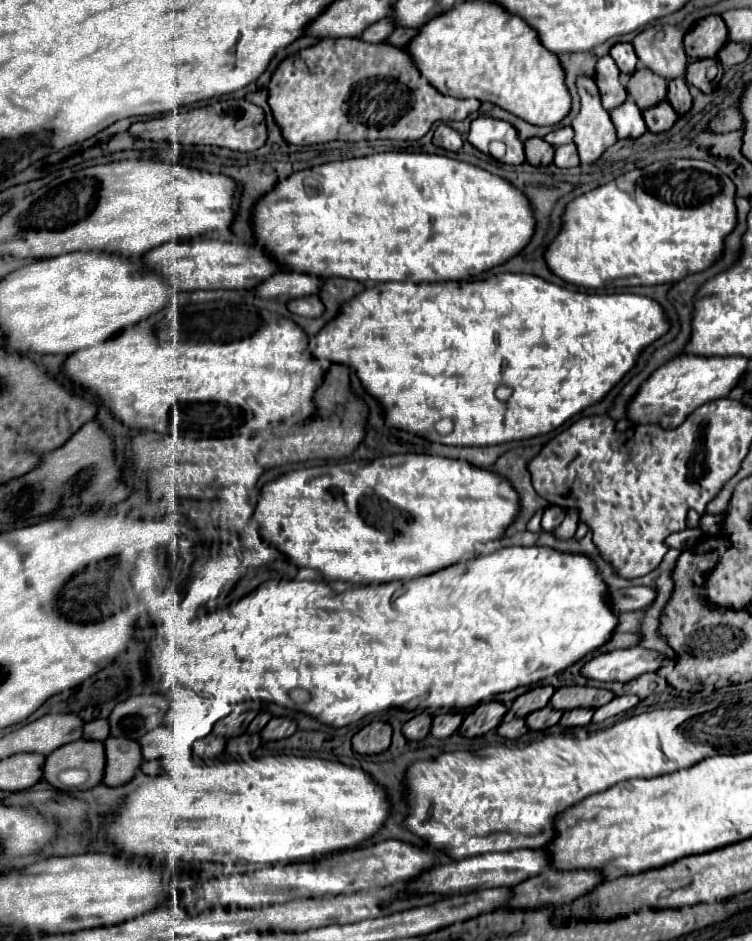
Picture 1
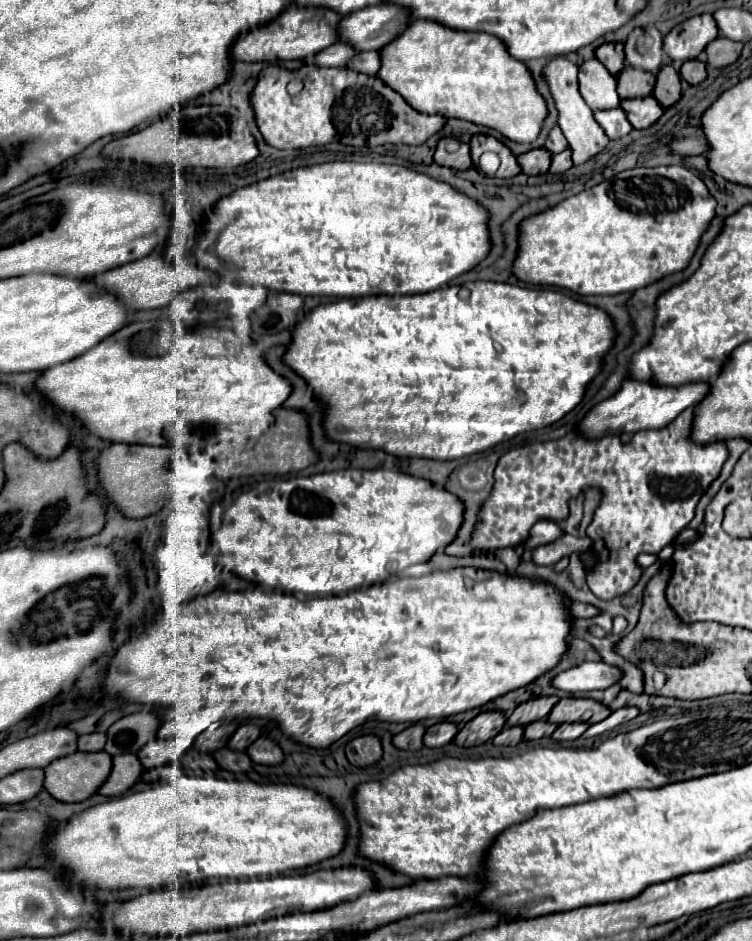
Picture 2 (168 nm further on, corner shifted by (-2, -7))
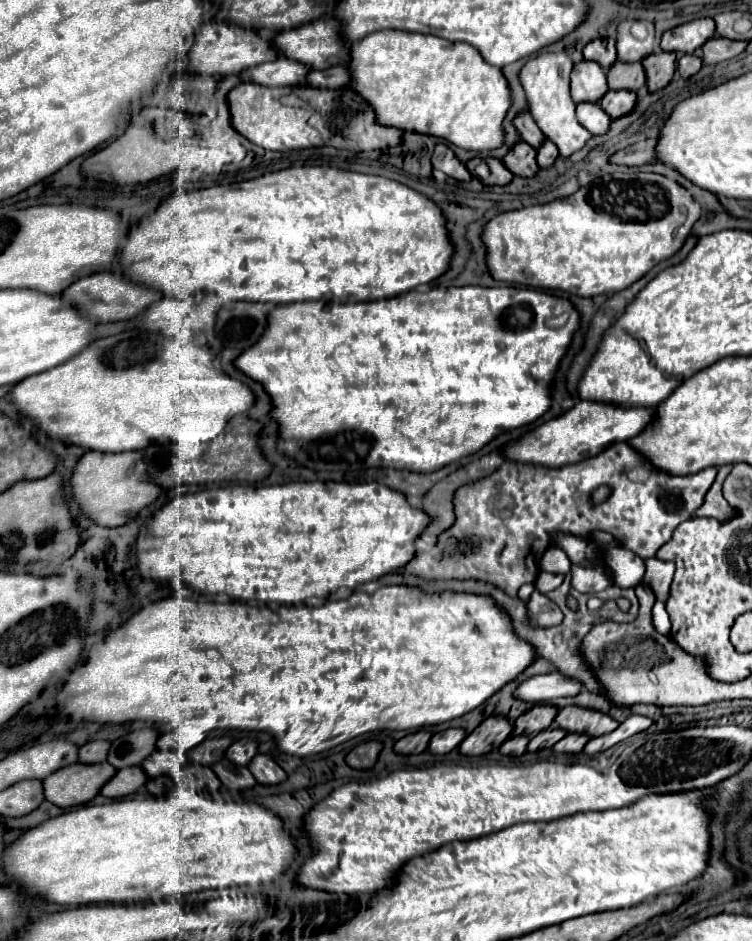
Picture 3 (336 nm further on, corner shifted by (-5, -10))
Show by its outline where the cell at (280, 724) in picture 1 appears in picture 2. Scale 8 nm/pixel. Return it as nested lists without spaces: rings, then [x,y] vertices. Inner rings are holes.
[[[260,736],[260,738],[246,750],[246,754],[250,756],[252,762],[262,764],[262,766],[276,766],[276,764],[282,764],[282,760],[284,760],[284,754],[282,754],[280,746],[278,746],[274,740],[264,738],[264,736]]]

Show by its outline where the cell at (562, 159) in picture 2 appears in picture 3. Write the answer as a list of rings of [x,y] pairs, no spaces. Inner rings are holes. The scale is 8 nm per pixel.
[[[549,139],[543,143],[543,147],[537,151],[537,163],[541,169],[547,169],[551,167],[559,157],[559,151],[557,151],[557,145],[551,143]]]

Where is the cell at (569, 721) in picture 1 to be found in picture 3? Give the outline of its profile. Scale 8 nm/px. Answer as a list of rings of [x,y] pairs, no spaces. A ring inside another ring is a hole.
[[[567,733],[561,741],[555,743],[555,751],[561,751],[561,753],[579,753],[585,743],[589,741],[589,735],[577,735],[577,733]]]

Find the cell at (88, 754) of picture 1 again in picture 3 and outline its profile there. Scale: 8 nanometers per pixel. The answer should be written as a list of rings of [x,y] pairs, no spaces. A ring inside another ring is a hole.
[[[73,763],[73,767],[63,767],[49,775],[43,781],[45,799],[57,807],[75,807],[89,803],[101,787],[115,775],[115,767],[111,763]]]

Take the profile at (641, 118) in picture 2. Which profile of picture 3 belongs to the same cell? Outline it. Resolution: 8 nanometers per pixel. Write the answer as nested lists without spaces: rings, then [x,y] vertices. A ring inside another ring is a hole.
[[[607,91],[601,99],[601,107],[611,119],[619,119],[637,107],[637,95],[633,91]]]

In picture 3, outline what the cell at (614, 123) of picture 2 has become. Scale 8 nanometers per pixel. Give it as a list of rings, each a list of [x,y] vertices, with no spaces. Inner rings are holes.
[[[579,103],[577,119],[583,127],[587,127],[591,131],[591,135],[605,135],[611,125],[609,115],[605,115],[603,107],[597,103]]]

